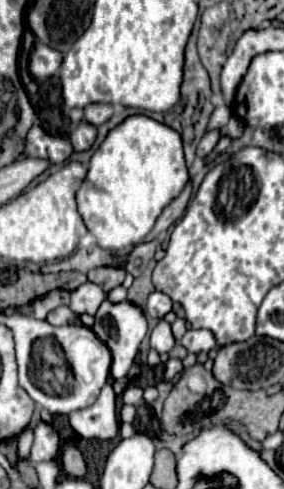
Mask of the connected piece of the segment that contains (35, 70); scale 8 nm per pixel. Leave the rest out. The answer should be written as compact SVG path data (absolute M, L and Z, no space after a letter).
M36 42L30 54L30 74L36 80L50 78L60 68L60 62L62 62L62 52L52 50L50 46L44 46L42 42Z

